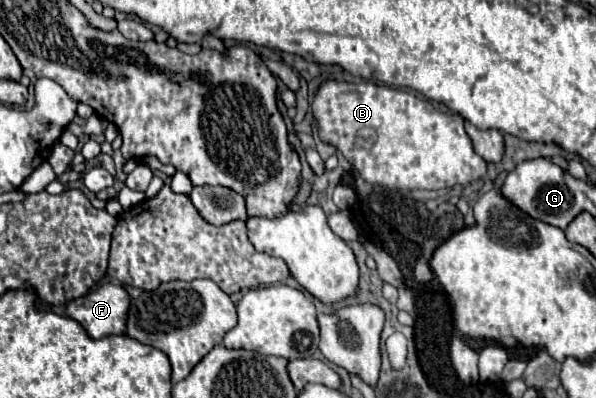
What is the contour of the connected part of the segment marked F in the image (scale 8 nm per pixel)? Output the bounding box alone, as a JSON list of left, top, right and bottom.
[67,283,129,337]

